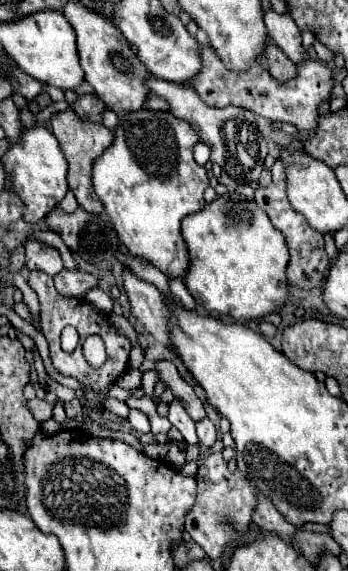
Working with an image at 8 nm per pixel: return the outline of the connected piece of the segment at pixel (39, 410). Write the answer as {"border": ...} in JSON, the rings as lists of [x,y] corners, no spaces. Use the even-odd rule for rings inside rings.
{"border":[[[32,399],[32,401],[26,401],[26,407],[28,407],[28,411],[34,415],[34,419],[40,421],[40,423],[52,417],[52,405],[46,403],[46,401]]]}

